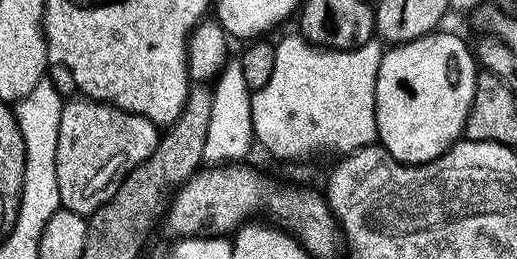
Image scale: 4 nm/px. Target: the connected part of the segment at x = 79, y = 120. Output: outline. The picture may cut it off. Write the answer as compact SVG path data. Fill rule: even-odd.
M76 96L61 111L57 131L57 191L62 208L90 215L115 195L119 185L157 147L160 126L136 113Z

